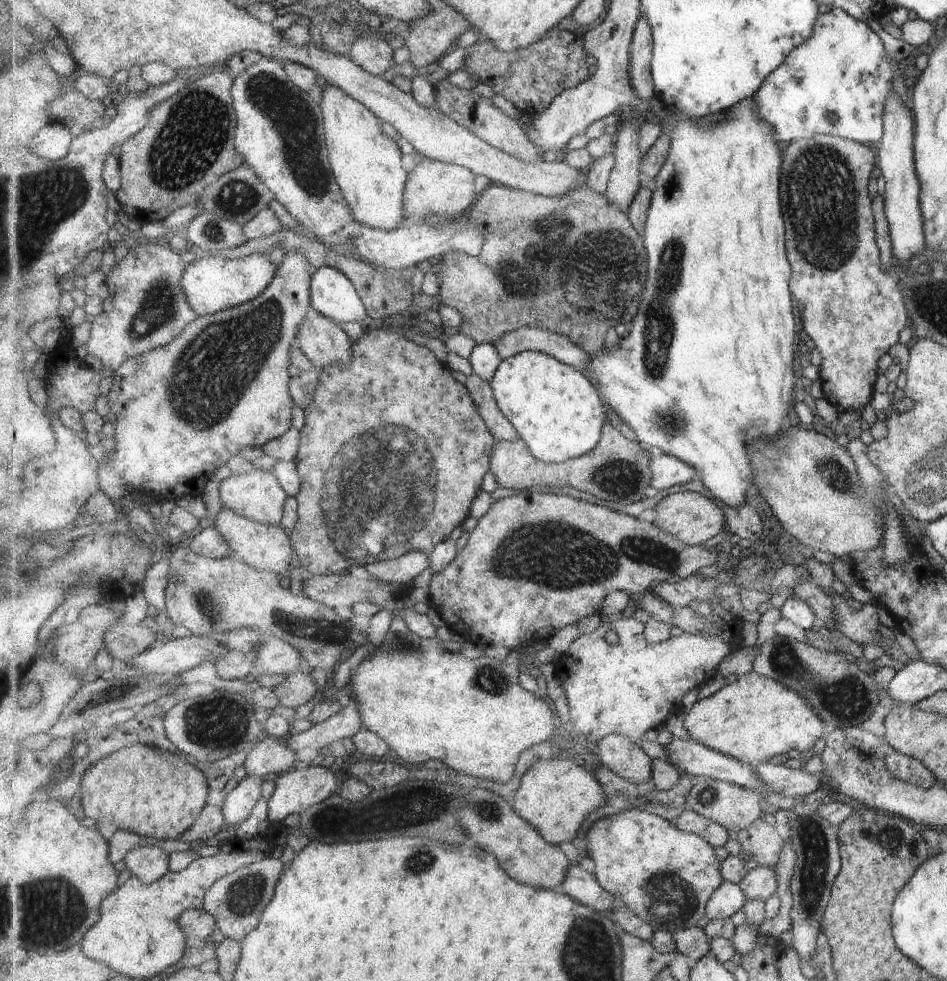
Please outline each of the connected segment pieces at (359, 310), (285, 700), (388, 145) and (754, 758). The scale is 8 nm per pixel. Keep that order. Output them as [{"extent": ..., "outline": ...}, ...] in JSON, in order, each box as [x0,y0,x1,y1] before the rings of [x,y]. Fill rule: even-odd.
[{"extent":[312,267,370,324],"outline":[[[321,267],[312,274],[312,307],[337,324],[370,324],[366,305],[355,285],[335,267]]]},{"extent":[275,672,319,708],"outline":[[[303,672],[292,673],[275,689],[279,702],[287,708],[299,708],[311,702],[315,695],[319,695],[317,687],[309,674]]]},{"extent":[317,84,410,231],"outline":[[[326,84],[323,90],[318,91],[317,100],[324,114],[326,143],[335,178],[354,217],[361,224],[392,231],[403,220],[402,198],[410,173],[403,166],[404,154],[399,150],[396,140],[383,132],[381,119],[370,108],[337,85]]]},{"extent":[685,670,827,767],"outline":[[[755,670],[740,675],[735,682],[724,685],[710,697],[697,700],[686,714],[685,724],[693,740],[752,767],[759,763],[774,761],[775,756],[787,754],[795,749],[805,758],[811,753],[815,740],[823,736],[827,730],[826,725],[799,694],[772,678],[763,677]]]}]

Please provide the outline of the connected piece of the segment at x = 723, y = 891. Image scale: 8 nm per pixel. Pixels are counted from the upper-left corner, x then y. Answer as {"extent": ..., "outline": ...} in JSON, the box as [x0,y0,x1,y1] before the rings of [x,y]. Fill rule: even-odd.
{"extent":[706,881,747,921],"outline":[[[725,881],[706,906],[706,917],[711,921],[731,918],[737,910],[742,910],[747,902],[744,890],[736,884]]]}

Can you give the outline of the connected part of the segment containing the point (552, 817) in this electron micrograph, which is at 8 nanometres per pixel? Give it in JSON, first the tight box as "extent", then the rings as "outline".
{"extent":[514,757,607,845],"outline":[[[571,757],[557,759],[538,760],[530,766],[522,778],[520,789],[516,792],[514,809],[527,822],[530,822],[552,845],[563,844],[564,842],[573,842],[579,828],[583,826],[583,820],[587,818],[595,809],[603,806],[607,802],[606,793],[596,776],[590,769],[576,763]]]}

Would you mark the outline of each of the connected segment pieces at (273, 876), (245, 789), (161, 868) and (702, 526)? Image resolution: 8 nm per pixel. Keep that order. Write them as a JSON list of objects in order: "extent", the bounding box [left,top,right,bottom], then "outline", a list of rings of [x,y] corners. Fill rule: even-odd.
[{"extent":[204,856,286,942],"outline":[[[267,856],[262,861],[223,877],[210,888],[204,900],[204,909],[215,917],[225,938],[242,942],[260,925],[262,914],[276,896],[276,889],[286,866],[281,860]]]},{"extent":[221,776,261,828],"outline":[[[245,776],[239,784],[225,797],[221,806],[223,818],[236,828],[244,823],[253,812],[257,801],[261,798],[261,777]]]},{"extent":[124,845,170,884],"outline":[[[158,845],[136,848],[124,858],[126,868],[145,884],[161,880],[170,871],[170,853]]]},{"extent":[655,491,727,546],"outline":[[[683,491],[666,496],[655,508],[655,521],[659,528],[691,546],[703,545],[709,538],[715,538],[727,529],[723,510],[711,498],[695,491]]]}]

